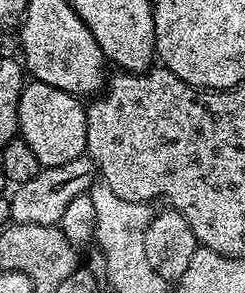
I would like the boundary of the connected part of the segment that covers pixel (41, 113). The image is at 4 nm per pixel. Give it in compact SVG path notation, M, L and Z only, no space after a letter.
M29 80L22 91L22 99L18 99L18 123L20 124L18 136L33 149L38 163L45 169L58 167L62 163L70 163L70 159L85 156L88 147L87 122L88 114L81 98L75 93L50 87L50 83Z

